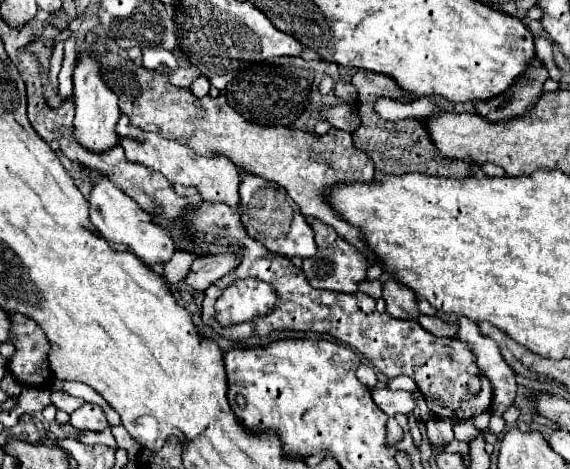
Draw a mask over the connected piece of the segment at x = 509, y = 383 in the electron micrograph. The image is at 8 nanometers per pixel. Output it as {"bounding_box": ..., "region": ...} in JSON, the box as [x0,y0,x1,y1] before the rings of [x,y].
{"bounding_box":[455,318,517,416],"region":[[[469,318],[459,320],[459,332],[455,338],[461,342],[467,342],[469,350],[473,350],[473,354],[477,358],[481,376],[491,382],[491,388],[493,388],[491,412],[499,414],[499,416],[505,414],[505,410],[509,406],[513,406],[513,402],[515,402],[517,384],[515,384],[515,372],[503,360],[497,342],[481,336],[477,324],[471,322]]]}

